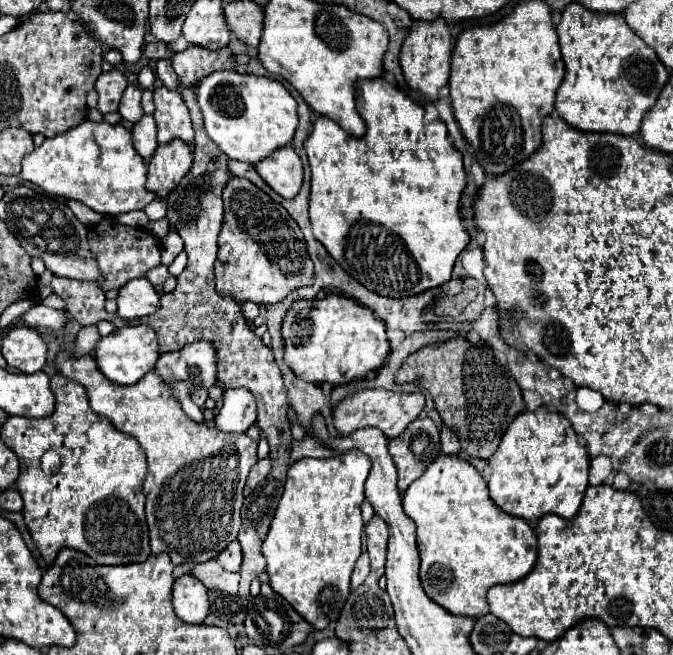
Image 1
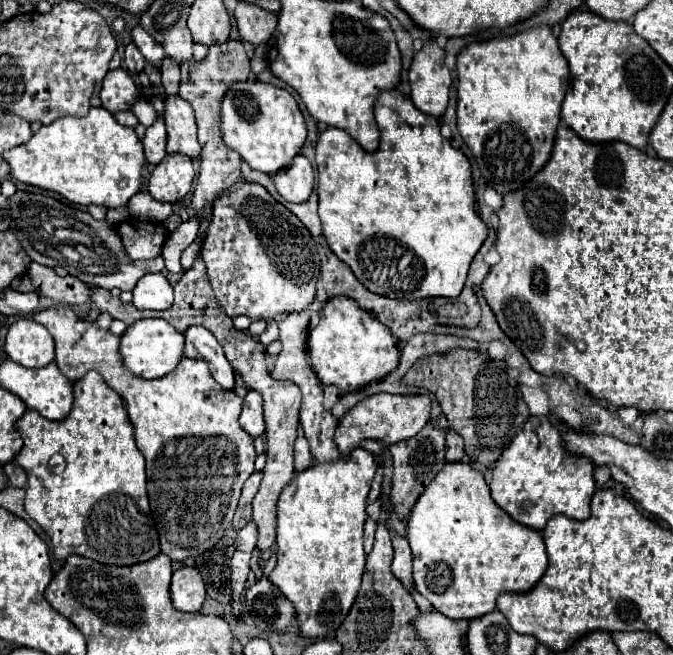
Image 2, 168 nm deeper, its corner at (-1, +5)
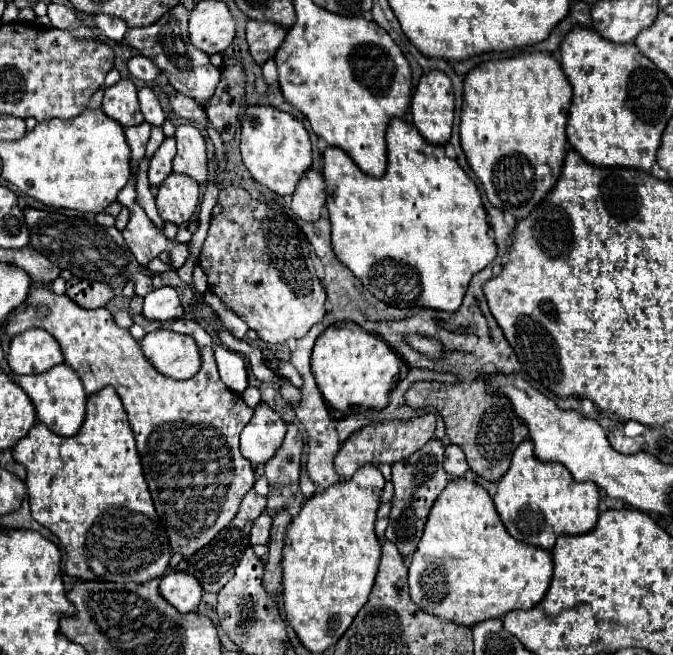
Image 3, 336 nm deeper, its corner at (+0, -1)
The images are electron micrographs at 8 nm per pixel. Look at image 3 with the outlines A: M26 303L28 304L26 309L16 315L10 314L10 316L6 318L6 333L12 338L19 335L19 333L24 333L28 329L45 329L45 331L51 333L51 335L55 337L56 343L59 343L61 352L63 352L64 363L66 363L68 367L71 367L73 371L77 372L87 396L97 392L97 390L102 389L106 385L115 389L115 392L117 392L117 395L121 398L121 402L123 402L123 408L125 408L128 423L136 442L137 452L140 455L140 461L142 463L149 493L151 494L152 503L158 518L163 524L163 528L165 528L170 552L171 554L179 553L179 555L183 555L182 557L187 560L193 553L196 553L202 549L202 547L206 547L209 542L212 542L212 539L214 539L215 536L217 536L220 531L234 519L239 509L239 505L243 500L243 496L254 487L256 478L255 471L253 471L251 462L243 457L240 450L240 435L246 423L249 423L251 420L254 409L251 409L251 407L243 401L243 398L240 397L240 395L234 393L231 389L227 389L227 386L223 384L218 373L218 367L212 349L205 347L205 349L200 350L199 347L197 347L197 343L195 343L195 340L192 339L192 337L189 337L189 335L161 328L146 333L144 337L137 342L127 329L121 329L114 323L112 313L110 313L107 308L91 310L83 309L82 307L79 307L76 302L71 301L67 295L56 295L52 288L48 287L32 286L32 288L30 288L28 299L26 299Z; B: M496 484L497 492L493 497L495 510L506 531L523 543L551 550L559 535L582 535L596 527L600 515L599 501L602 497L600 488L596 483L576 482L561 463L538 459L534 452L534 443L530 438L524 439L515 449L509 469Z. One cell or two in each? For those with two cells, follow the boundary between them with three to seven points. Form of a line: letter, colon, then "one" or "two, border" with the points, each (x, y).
A: two, border (138, 342), (141, 354), (162, 375), (176, 379), (188, 378), (198, 369), (200, 350)
B: one

